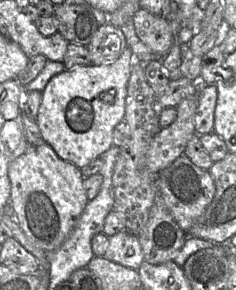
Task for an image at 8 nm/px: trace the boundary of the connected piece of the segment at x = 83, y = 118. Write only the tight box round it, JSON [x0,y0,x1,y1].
[36,46,133,169]

